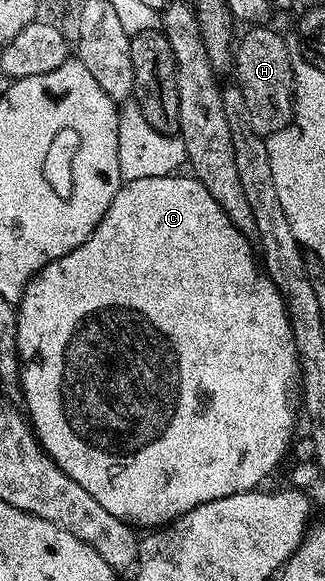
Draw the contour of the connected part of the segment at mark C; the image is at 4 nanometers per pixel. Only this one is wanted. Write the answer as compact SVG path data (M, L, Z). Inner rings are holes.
M164 175L125 181L114 196L106 216L102 216L102 220L96 225L91 236L66 256L43 266L37 272L36 277L28 281L28 286L16 306L16 327L18 328L16 339L20 353L18 386L19 389L24 389L24 402L28 405L26 414L30 419L30 425L36 439L43 446L44 451L54 460L54 464L58 464L58 468L62 468L62 472L66 472L66 476L70 476L70 480L82 484L82 488L86 488L86 492L90 492L90 496L94 496L94 500L98 500L98 504L102 504L102 508L106 508L106 512L110 512L110 516L118 516L118 520L128 523L133 528L141 528L140 526L163 528L168 523L176 521L186 512L190 512L210 500L222 500L222 496L245 494L247 490L257 489L263 483L260 481L283 460L284 453L287 452L288 445L292 442L292 433L296 430L296 414L298 418L297 407L296 410L292 407L292 382L294 386L298 378L300 357L296 355L296 338L292 335L292 324L288 319L288 308L284 304L284 297L280 295L276 285L268 279L267 273L262 269L261 263L254 253L254 246L249 235L243 234L238 228L234 228L230 216L226 216L226 212L222 212L222 208L218 208L218 200L214 200L214 196L210 196L210 192L206 192L206 188L197 178L180 177Z

